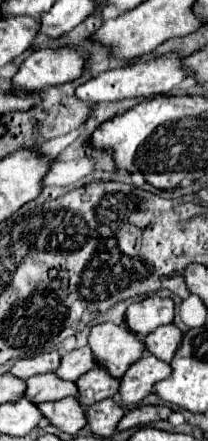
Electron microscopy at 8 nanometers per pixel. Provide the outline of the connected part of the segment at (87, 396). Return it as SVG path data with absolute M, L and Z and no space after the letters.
M102 365L94 367L90 373L84 373L78 381L78 401L82 403L82 407L90 407L98 401L110 399L118 393L120 387L120 379L112 377Z

